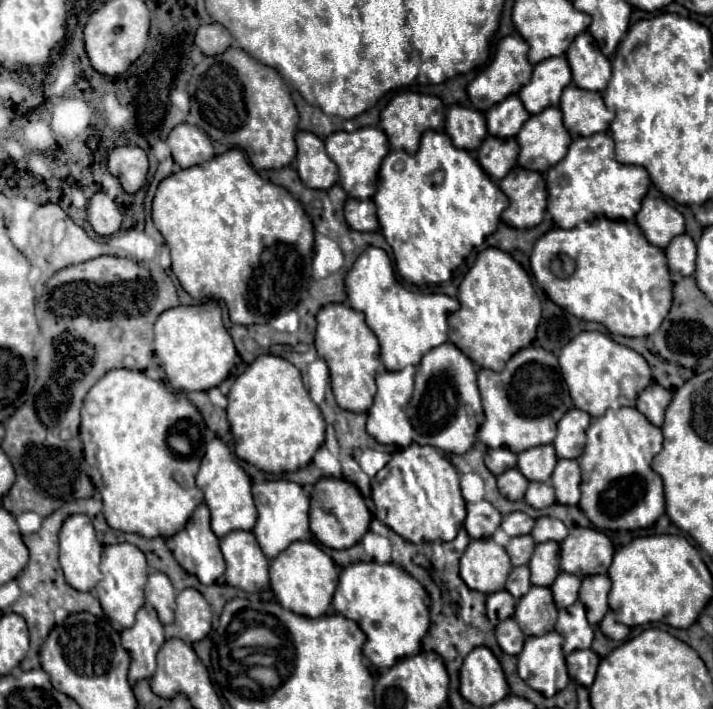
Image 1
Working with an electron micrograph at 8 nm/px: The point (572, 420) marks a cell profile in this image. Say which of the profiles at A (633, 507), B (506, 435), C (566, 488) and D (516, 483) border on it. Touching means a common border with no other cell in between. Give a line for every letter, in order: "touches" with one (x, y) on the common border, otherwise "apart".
A: touches (585, 439)
B: touches (554, 436)
C: touches (568, 458)
D: apart

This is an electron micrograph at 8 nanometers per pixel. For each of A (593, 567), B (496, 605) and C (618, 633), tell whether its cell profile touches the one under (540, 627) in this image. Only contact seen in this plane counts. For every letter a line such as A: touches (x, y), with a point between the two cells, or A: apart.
A: apart
B: touches (514, 609)
C: apart

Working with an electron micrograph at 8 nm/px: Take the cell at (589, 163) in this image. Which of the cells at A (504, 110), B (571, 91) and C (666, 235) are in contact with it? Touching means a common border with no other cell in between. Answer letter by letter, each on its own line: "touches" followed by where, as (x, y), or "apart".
A: apart
B: touches (590, 135)
C: touches (640, 206)

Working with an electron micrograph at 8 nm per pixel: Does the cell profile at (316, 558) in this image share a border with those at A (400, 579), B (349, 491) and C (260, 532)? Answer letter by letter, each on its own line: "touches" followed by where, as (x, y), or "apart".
A: touches (335, 589)
B: touches (319, 543)
C: touches (289, 545)

